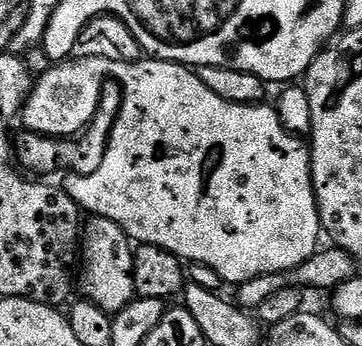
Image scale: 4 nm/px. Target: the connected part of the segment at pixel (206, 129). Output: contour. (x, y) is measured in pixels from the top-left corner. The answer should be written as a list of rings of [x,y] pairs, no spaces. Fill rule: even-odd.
[[[87,56],[85,58],[73,57],[50,67],[53,68],[43,72],[41,79],[39,75],[34,82],[24,106],[29,111],[29,123],[33,123],[33,127],[41,127],[41,131],[73,131],[73,127],[81,127],[81,123],[85,123],[85,119],[93,115],[93,103],[103,103],[101,74],[118,75],[119,78],[125,79],[125,99],[121,99],[119,103],[125,115],[121,115],[121,123],[117,123],[117,135],[113,135],[113,151],[109,151],[109,159],[105,159],[105,167],[97,171],[97,179],[93,179],[93,183],[81,183],[81,187],[73,187],[73,191],[69,194],[82,212],[99,219],[115,221],[115,225],[122,227],[134,244],[155,245],[163,248],[164,251],[170,251],[186,264],[201,264],[210,267],[229,285],[231,283],[240,285],[260,275],[290,271],[303,265],[303,261],[307,261],[307,257],[311,257],[319,249],[323,232],[321,218],[317,212],[317,198],[313,192],[311,151],[304,138],[292,135],[281,124],[276,106],[265,107],[266,105],[261,103],[223,101],[223,97],[211,93],[211,89],[203,85],[200,74],[196,70],[186,67],[183,63],[168,63],[166,59],[142,57],[137,62],[125,62]]]

